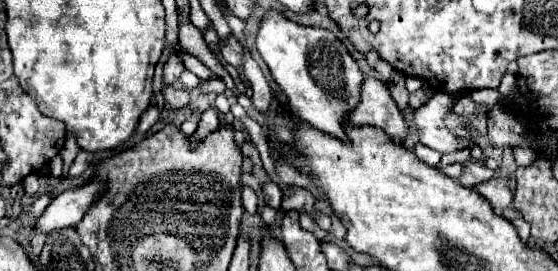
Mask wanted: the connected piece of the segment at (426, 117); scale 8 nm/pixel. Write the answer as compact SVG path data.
M437 92L425 106L421 106L417 110L413 124L419 128L421 144L425 144L441 154L473 148L475 142L471 138L455 136L445 128L443 116L449 112L447 106L449 106L449 96L443 92Z

